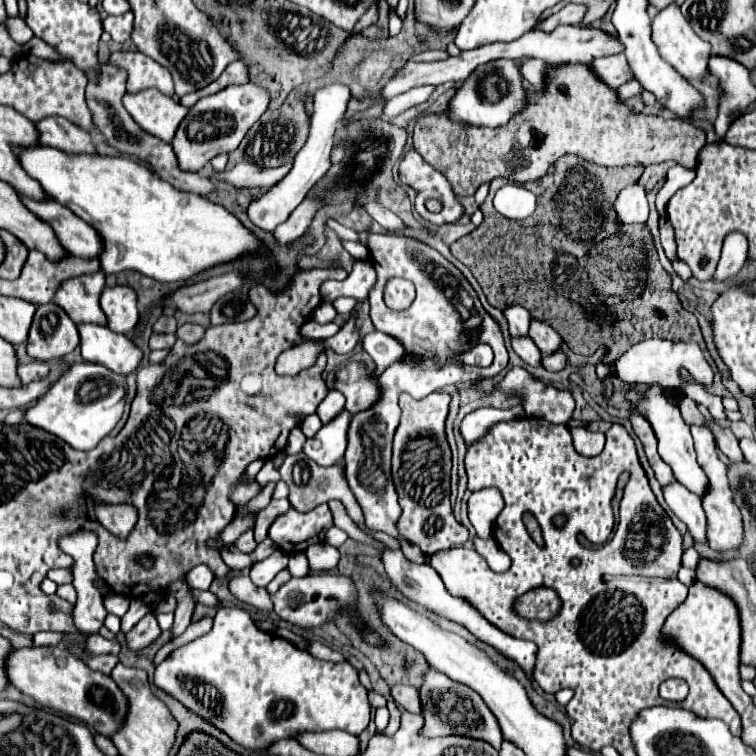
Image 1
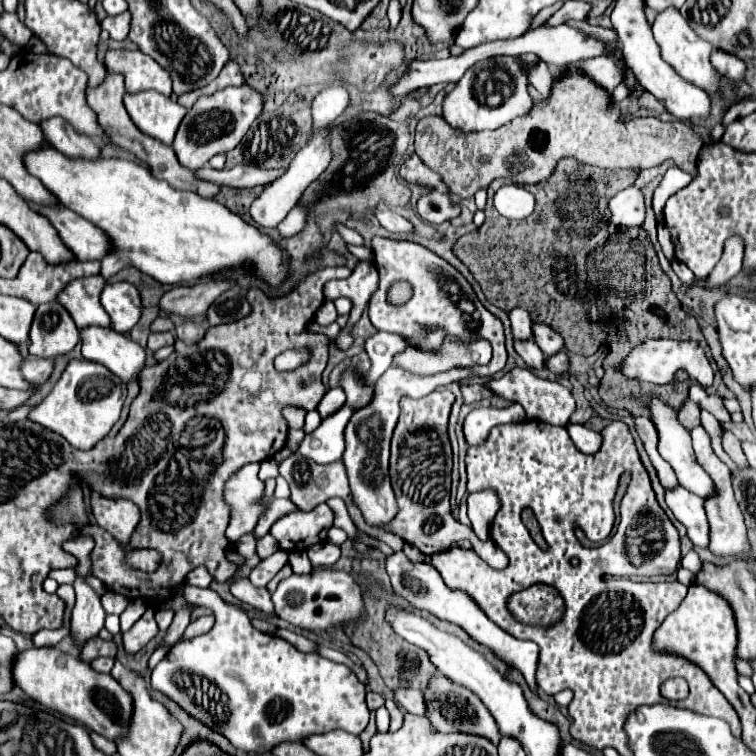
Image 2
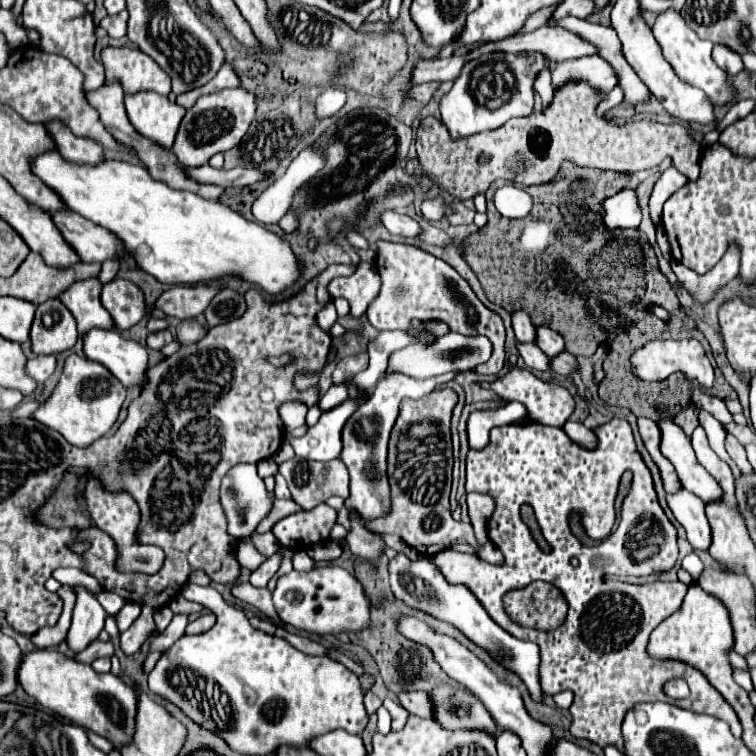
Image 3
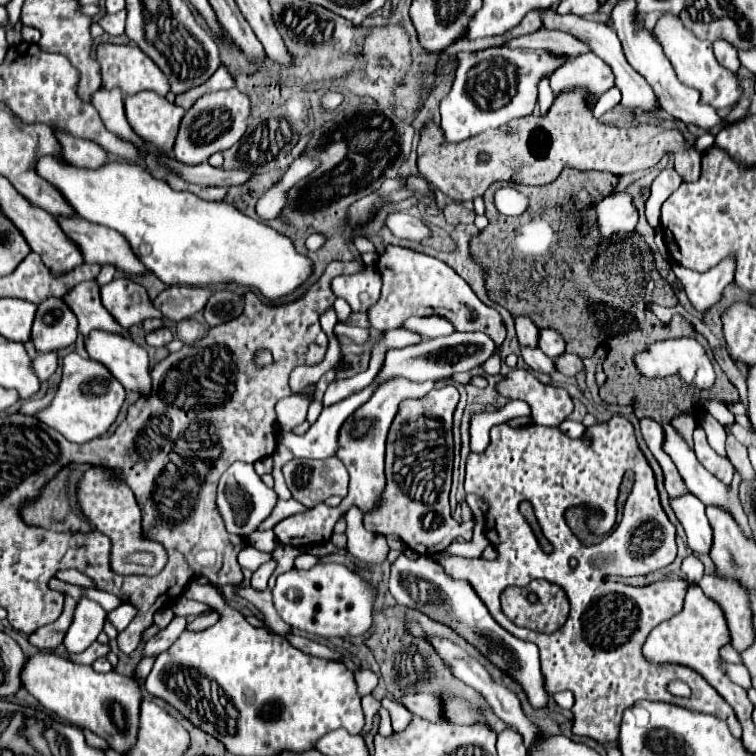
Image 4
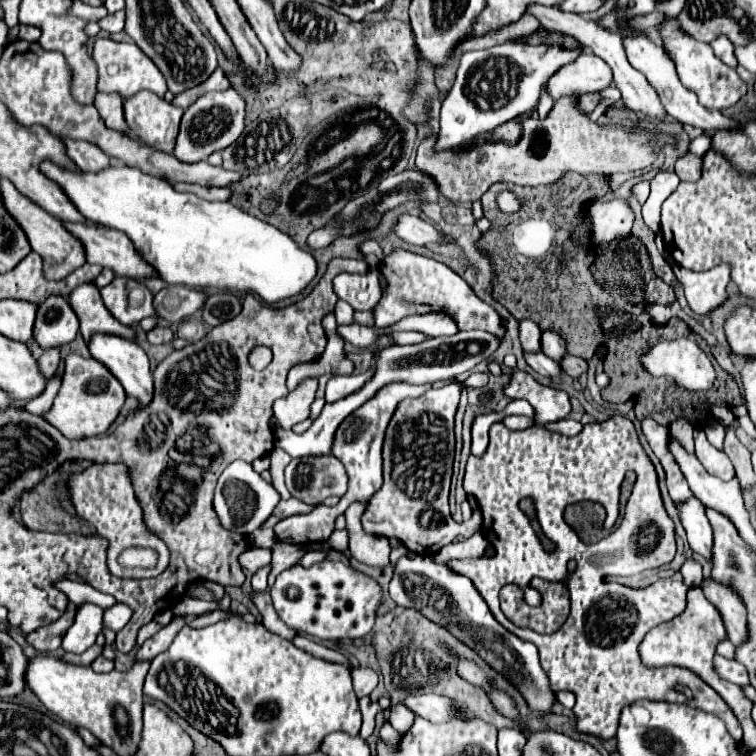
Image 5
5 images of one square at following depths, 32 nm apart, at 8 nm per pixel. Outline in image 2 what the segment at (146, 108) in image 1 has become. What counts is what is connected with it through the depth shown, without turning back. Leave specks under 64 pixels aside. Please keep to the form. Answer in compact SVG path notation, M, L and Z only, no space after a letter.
M144 90L138 94L126 94L124 106L134 124L148 136L158 138L164 144L172 144L174 134L186 116L186 108L156 90Z

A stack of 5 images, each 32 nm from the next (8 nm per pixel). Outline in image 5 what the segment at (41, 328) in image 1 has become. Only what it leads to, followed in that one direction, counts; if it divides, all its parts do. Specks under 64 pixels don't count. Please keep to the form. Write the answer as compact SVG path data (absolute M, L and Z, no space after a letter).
M62 296L46 298L36 312L34 340L40 348L60 348L70 344L78 334L78 318Z

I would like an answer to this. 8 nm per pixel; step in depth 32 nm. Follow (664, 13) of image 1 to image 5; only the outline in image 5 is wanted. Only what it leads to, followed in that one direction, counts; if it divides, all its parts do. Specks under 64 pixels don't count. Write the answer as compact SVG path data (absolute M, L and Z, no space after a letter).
M664 16L664 20L658 24L658 30L660 30L662 42L664 42L664 50L676 66L678 78L682 80L682 84L686 88L690 88L698 94L702 106L706 106L710 110L724 110L724 108L734 106L746 94L746 82L736 74L736 70L726 66L722 60L718 60L714 56L710 44L698 42L686 30L682 30L678 18Z

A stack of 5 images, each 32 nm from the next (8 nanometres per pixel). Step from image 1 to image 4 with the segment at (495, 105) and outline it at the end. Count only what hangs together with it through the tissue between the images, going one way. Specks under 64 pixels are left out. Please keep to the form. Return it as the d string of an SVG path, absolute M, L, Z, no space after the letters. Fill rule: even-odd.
M504 46L482 50L478 54L460 52L458 56L460 56L460 66L458 66L452 90L440 102L442 130L448 142L462 142L480 132L500 128L512 118L530 116L536 106L536 98L538 98L536 86L540 78L554 72L564 62L564 58L552 56L544 50L510 50ZM508 76L512 76L512 80ZM480 84L506 84L504 88L506 104L502 104L500 108L482 108L480 104L490 104L490 96L488 96L488 90Z

